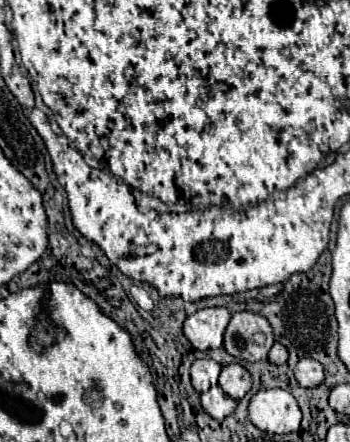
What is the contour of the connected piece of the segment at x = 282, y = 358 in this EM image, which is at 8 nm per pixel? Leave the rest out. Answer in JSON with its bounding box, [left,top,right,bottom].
[268,343,288,365]

